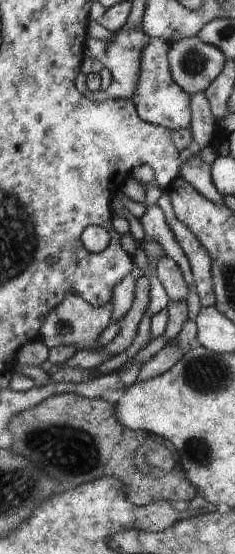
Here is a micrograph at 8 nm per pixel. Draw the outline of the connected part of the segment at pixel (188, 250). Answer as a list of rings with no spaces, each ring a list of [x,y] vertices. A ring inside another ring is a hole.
[[[161,191],[158,206],[165,216],[168,228],[188,259],[201,306],[215,307],[216,296],[214,295],[214,284],[212,284],[211,256],[209,256],[209,252],[201,246],[201,242],[197,240],[195,234],[183,222],[175,218],[171,200],[165,191]]]

